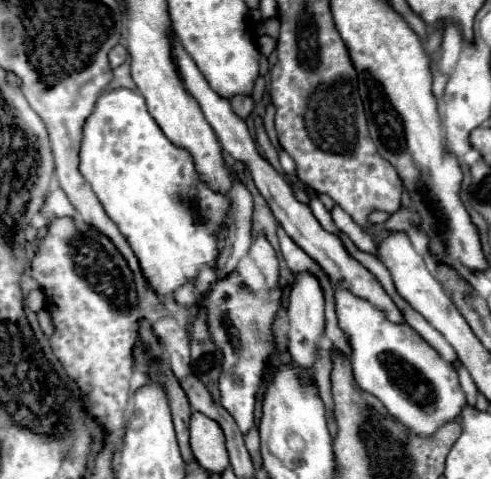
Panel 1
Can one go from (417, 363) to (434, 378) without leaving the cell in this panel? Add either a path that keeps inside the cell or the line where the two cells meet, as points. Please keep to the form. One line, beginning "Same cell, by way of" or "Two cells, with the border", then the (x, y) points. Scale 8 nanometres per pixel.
Same cell, by way of (427, 367)

